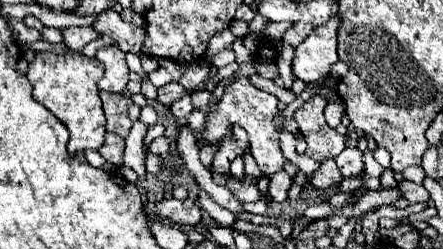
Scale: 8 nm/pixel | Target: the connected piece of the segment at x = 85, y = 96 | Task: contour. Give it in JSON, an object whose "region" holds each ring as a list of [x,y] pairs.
{"region":[[[78,51],[70,55],[54,55],[54,53],[40,53],[28,65],[28,81],[32,83],[34,99],[40,101],[52,115],[56,115],[70,131],[68,153],[84,153],[88,149],[100,149],[104,141],[104,127],[106,117],[102,113],[102,101],[98,95],[98,79],[104,75],[104,67],[96,59],[86,59]]]}

